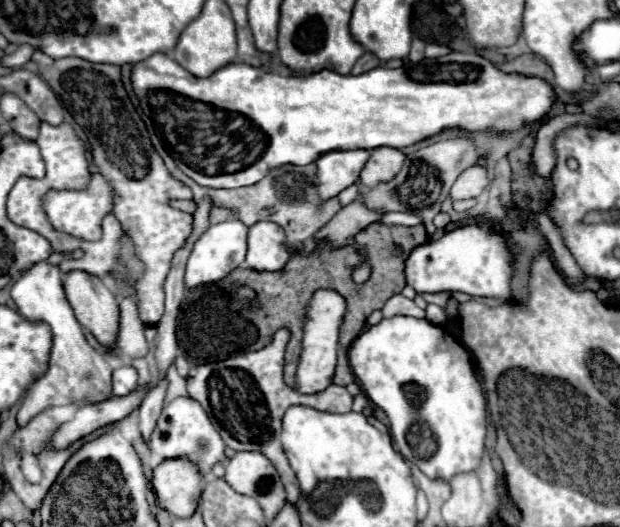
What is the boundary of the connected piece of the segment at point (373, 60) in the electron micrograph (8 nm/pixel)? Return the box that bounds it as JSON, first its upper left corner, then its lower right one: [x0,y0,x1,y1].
[355,52,381,74]

